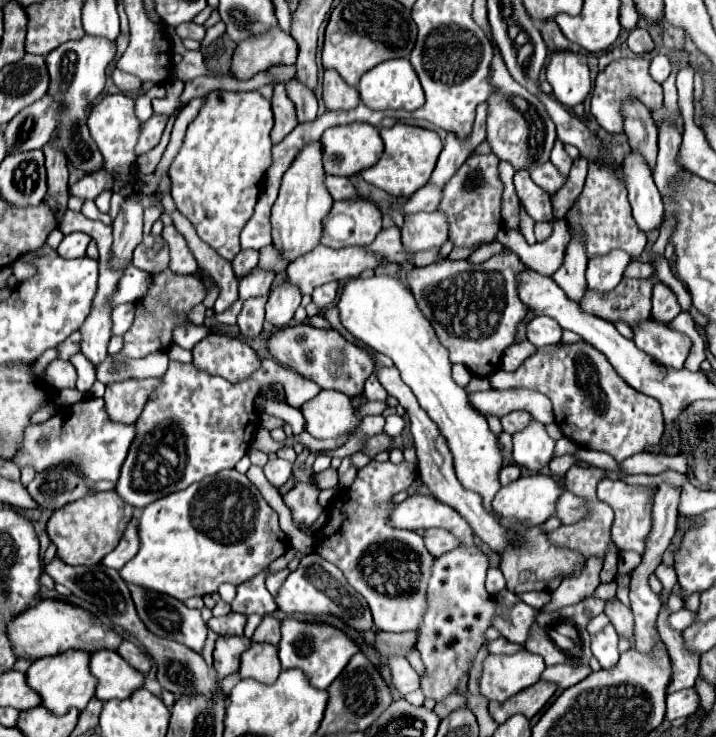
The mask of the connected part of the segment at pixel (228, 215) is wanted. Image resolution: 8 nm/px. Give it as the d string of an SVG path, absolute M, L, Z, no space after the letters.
M214 90L186 130L184 144L170 164L172 198L196 228L198 236L222 258L234 260L240 252L238 236L250 220L264 172L272 164L272 108L258 92Z

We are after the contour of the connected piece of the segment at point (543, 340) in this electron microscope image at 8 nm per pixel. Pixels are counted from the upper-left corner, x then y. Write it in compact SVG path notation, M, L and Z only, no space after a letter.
M532 318L526 326L528 330L528 340L536 346L536 348L544 348L544 346L552 346L558 344L562 340L562 330L560 324L554 318Z

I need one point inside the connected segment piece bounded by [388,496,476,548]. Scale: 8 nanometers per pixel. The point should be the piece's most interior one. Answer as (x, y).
(416, 512)

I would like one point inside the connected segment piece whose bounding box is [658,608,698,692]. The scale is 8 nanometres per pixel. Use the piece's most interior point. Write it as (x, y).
(684, 670)

